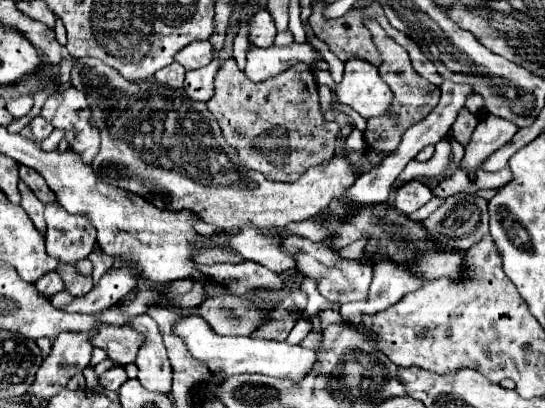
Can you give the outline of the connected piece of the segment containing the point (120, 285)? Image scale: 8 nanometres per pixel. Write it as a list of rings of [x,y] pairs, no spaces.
[[[112,267],[88,295],[72,297],[68,291],[60,291],[48,297],[48,301],[68,313],[100,315],[100,311],[106,311],[112,303],[118,303],[132,287],[136,287],[136,271],[132,267]]]

